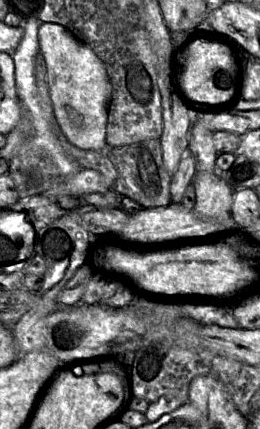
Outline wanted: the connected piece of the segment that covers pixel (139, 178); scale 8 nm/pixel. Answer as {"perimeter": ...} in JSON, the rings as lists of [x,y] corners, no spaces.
{"perimeter":[[[39,52],[36,57],[35,83],[38,100],[44,117],[51,123],[64,151],[81,169],[92,169],[100,172],[107,180],[110,190],[123,197],[128,197],[143,209],[156,208],[171,204],[171,175],[165,168],[160,139],[147,139],[124,146],[106,144],[101,149],[83,150],[73,145],[60,130],[54,116],[53,104],[49,93],[46,77],[46,64]]]}

